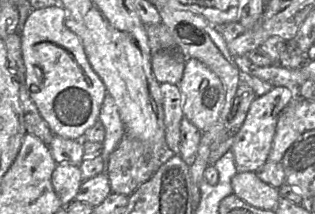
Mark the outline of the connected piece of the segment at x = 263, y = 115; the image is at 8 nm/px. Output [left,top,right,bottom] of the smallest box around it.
[230,86,295,172]

